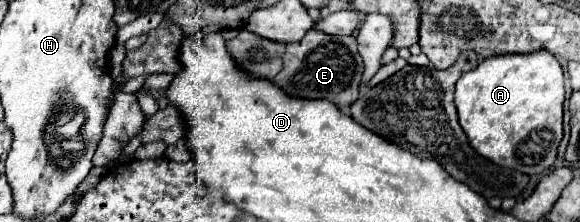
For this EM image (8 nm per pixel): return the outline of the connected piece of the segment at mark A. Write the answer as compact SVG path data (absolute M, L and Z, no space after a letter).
M536 52L528 56L496 56L486 58L476 70L466 72L456 82L456 108L460 126L466 132L470 146L502 168L512 168L522 174L544 174L556 162L556 152L564 136L564 72L550 52Z

